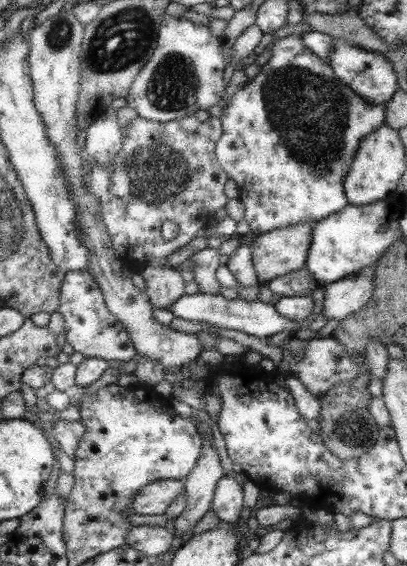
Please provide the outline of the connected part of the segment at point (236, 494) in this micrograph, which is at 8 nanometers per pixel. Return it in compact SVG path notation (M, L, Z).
M230 476L221 479L213 501L213 514L222 522L242 522L243 485Z

